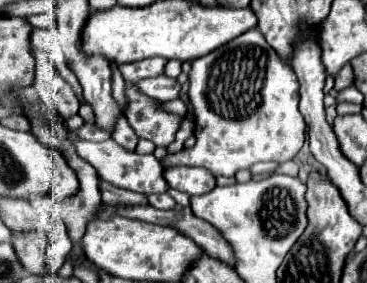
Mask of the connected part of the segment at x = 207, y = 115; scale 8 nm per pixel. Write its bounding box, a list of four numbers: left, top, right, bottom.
[162,28,306,176]

